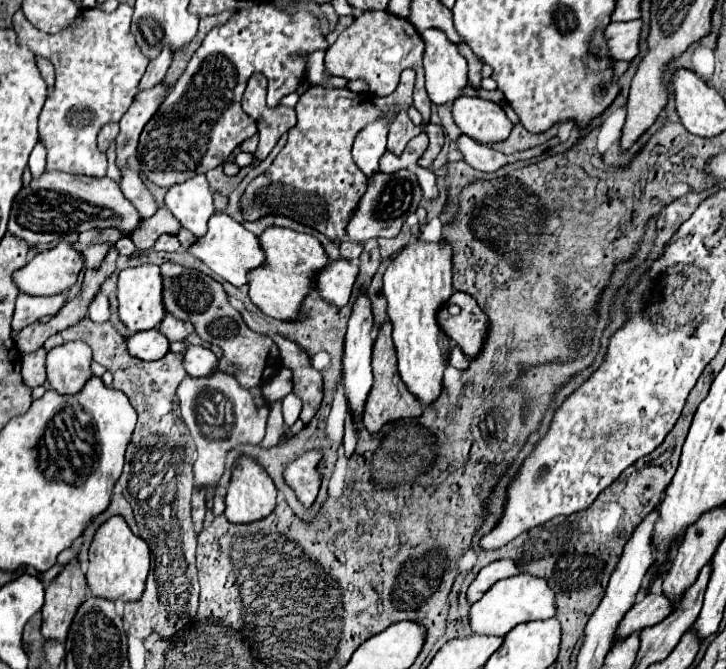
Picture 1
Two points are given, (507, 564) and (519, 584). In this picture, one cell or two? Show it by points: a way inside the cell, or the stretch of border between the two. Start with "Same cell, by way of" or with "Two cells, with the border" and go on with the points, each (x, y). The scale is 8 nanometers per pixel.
Two cells, with the border (471, 604), (479, 601), (484, 596), (484, 593), (489, 591), (490, 587), (493, 587), (498, 581), (509, 579), (521, 573)

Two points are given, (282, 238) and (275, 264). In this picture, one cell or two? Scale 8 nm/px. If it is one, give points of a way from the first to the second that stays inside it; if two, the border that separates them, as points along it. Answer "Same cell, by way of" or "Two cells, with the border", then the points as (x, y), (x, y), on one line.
Same cell, by way of (282, 252)

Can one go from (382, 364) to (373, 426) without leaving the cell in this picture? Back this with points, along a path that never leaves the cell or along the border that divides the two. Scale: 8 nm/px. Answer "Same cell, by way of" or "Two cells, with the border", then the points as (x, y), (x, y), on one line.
Same cell, by way of (377, 419)

